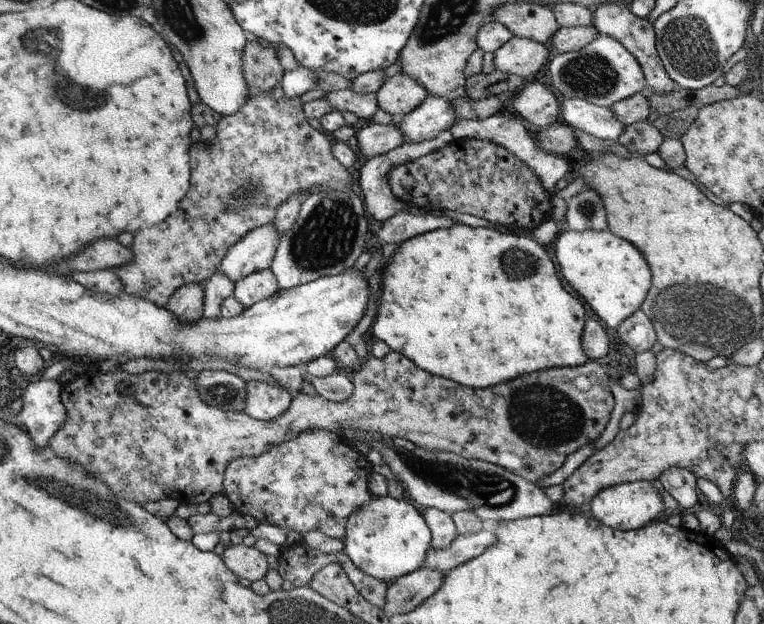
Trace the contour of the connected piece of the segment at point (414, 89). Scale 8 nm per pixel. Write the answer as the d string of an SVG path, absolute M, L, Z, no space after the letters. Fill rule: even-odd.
M397 73L387 78L376 93L378 107L388 112L394 119L410 114L428 98L426 88L408 74Z

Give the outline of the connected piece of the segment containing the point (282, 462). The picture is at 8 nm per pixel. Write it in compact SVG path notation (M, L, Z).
M322 428L306 430L301 435L274 444L261 456L244 456L234 460L225 475L224 494L230 500L233 512L250 516L258 523L274 525L300 535L310 531L322 532L330 538L343 540L348 516L366 502L372 501L368 492L368 470L371 464L349 440L339 433Z

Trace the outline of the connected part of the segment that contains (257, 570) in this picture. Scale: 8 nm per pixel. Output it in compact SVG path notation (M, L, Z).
M244 544L230 545L222 553L225 564L235 576L255 582L263 580L269 573L267 556L254 547Z

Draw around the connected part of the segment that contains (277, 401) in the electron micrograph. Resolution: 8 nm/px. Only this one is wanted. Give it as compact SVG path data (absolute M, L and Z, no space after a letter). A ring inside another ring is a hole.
M252 380L248 383L248 402L245 412L256 420L270 422L285 414L293 398L279 386Z

